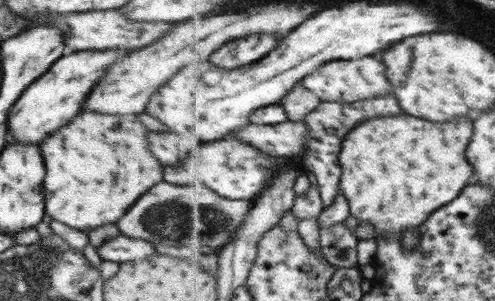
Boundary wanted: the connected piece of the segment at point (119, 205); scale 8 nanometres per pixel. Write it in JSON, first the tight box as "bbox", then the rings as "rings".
{"bbox":[39,113,162,233],"rings":[[[78,113],[52,137],[48,135],[39,151],[46,165],[45,214],[86,233],[116,223],[142,191],[162,181],[162,165],[146,149],[146,129],[140,121],[132,121],[132,117]]]}

